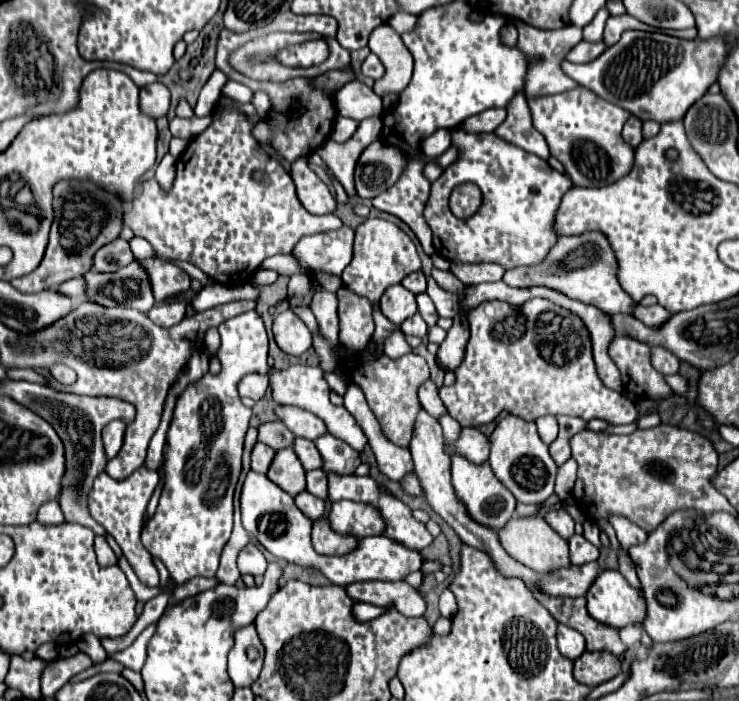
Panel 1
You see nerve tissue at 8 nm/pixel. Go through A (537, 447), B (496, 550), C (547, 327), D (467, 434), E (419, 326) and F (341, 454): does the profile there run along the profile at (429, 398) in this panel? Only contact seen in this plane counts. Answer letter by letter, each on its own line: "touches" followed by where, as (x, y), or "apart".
A: apart
B: touches (429, 413)
C: touches (441, 400)
D: apart
E: apart
F: apart

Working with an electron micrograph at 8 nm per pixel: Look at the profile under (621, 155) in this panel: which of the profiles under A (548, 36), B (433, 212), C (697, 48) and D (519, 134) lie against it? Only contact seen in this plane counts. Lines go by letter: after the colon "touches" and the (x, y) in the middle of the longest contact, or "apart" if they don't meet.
A: touches (553, 93)
B: touches (569, 178)
C: touches (605, 99)
D: touches (536, 128)

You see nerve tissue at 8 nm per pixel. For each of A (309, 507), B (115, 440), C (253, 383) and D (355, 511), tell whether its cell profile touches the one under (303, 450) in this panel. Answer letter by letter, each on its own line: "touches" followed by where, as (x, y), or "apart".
A: apart
B: apart
C: apart
D: apart

